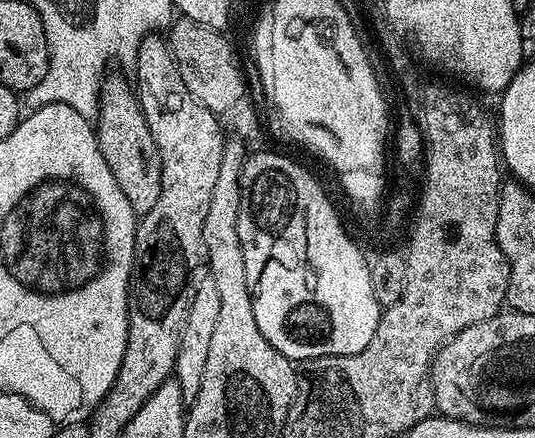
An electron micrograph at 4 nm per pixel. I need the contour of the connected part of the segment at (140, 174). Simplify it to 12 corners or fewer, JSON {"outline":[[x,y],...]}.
{"outline":[[128,83],[99,87],[97,137],[125,200],[147,214],[161,156]]}

